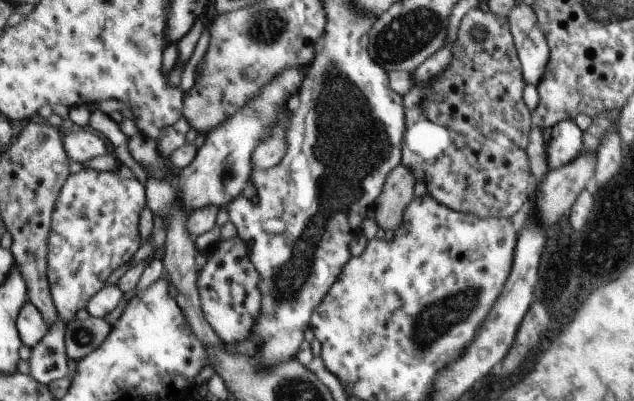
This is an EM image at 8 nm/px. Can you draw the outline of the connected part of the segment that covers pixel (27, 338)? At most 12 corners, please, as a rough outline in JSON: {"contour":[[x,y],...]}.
{"contour":[[29,301],[21,311],[19,330],[33,349],[47,337],[51,325]]}

